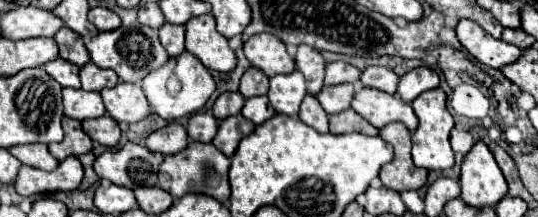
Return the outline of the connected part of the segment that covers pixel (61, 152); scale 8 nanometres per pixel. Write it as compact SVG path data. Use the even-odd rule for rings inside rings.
M63 118L63 130L65 130L65 138L59 144L49 144L49 152L57 158L63 160L67 156L79 156L79 154L87 154L93 144L91 138L83 132L81 122L73 120L73 118Z

